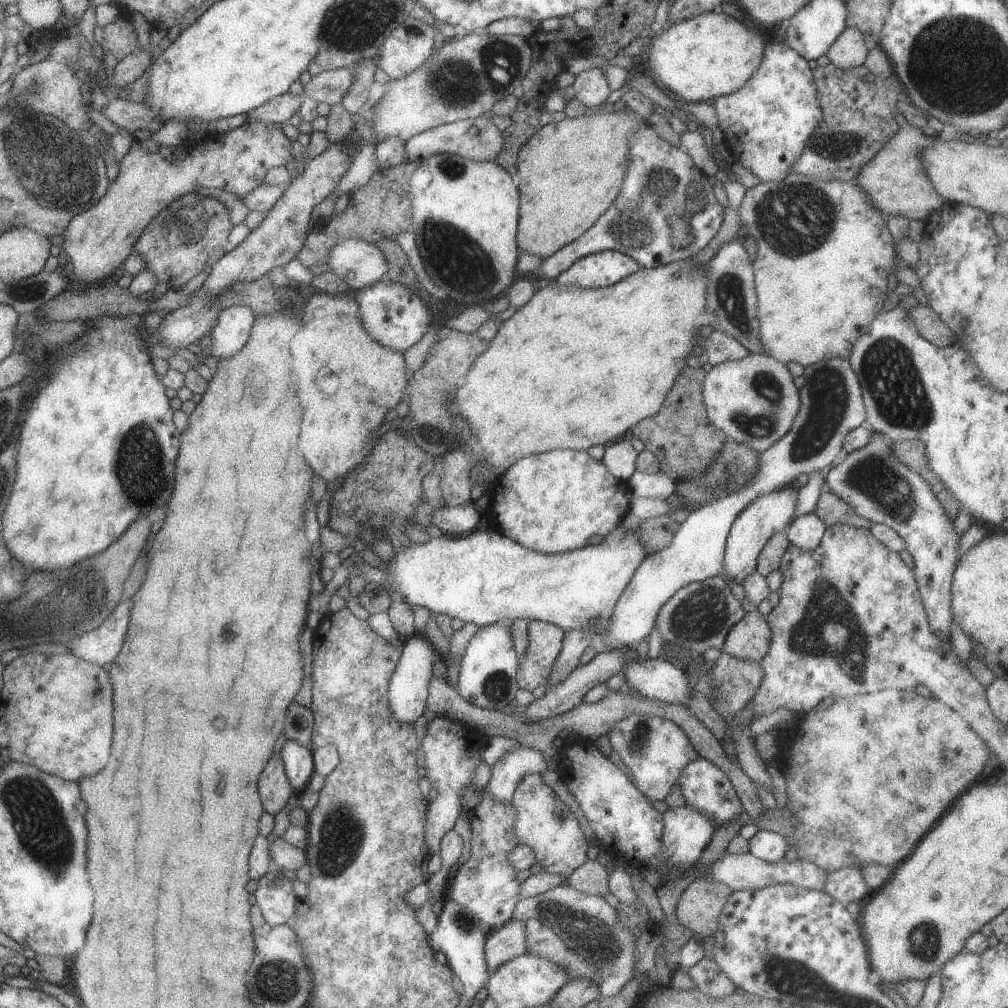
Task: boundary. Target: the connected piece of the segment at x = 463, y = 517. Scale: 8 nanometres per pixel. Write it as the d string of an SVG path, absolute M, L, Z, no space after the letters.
M472 502L469 506L443 507L433 509L431 524L439 528L446 536L461 537L475 531L482 512Z

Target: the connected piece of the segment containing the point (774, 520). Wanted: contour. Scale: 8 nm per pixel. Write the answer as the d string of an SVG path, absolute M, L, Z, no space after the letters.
M791 484L774 491L756 496L731 523L724 546L724 561L721 576L726 580L740 583L749 573L756 570L756 558L761 547L777 532L784 531L794 518L798 490Z

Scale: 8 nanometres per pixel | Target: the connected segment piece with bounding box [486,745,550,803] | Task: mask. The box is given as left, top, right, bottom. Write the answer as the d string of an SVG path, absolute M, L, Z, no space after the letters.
M518 745L497 758L490 766L490 778L486 785L494 799L511 802L514 789L525 775L550 770L545 757L539 751Z

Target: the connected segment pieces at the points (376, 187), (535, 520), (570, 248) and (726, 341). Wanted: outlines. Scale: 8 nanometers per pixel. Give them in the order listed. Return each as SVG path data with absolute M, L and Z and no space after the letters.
M417 156L411 160L405 159L395 166L375 170L363 186L350 192L347 206L339 214L333 213L328 221L316 224L309 230L295 259L304 267L311 268L315 264L325 264L330 248L339 241L355 239L373 243L381 237L395 240L397 234L408 231L412 219L408 184L410 176L422 160Z
M553 449L551 452L542 452L521 457L511 464L504 473L501 473L493 484L489 499L489 508L491 509L491 512L493 512L493 516L495 516L495 522L498 524L499 533L514 540L522 547L541 554L555 554L584 547L587 545L589 536L593 536L594 534L603 538L606 532L609 532L615 525L619 525L626 516L629 508L629 501L632 497L629 485L624 480L616 479L600 460L593 459L587 454L586 450Z
M652 127L638 129L628 136L628 163L623 184L605 212L580 237L562 246L557 252L543 259L538 270L528 273L531 278L555 280L566 268L581 257L611 249L622 252L638 262L640 267L652 269L659 265L688 259L699 252L719 230L724 208L717 203L711 184L682 148L672 147L661 139Z
M703 330L705 339L703 354L707 355L708 363L711 366L721 364L725 361L736 361L744 359L748 355L748 350L743 348L739 342L733 338L725 336L722 332L712 332Z

